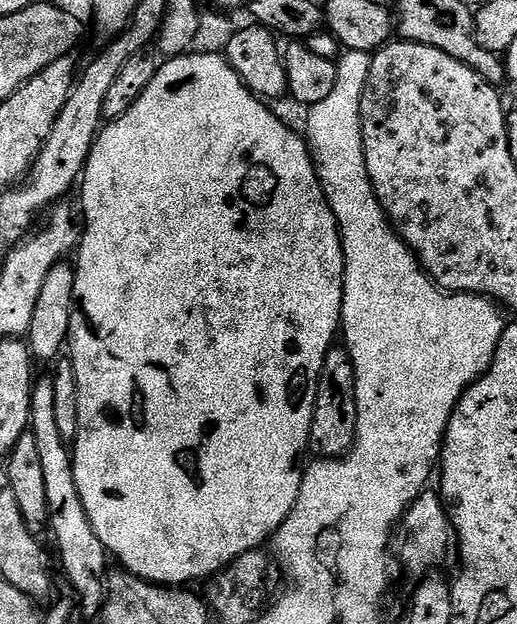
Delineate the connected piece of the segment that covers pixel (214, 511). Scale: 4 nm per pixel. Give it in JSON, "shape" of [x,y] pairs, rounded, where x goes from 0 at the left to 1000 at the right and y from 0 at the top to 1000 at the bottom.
{"shape":[[[358,85],[358,87],[352,87],[352,88],[344,88],[344,90],[340,90],[340,91],[338,91],[338,93],[327,93],[327,95],[325,95],[325,96],[323,96],[323,98],[317,98],[317,99],[311,99],[311,101],[309,101],[309,103],[308,103],[308,106],[304,106],[304,109],[302,109],[302,115],[300,115],[300,117],[298,117],[298,130],[290,130],[290,136],[282,136],[282,143],[280,143],[280,144],[279,144],[279,147],[277,147],[277,149],[275,149],[275,155],[267,155],[267,162],[259,162],[259,168],[251,168],[251,175],[250,175],[250,176],[248,176],[248,178],[246,178],[246,179],[244,179],[244,181],[236,181],[236,188],[228,188],[228,189],[226,189],[226,191],[221,191],[221,192],[215,192],[215,194],[209,194],[209,196],[203,196],[203,197],[201,197],[201,199],[199,199],[199,202],[195,202],[195,205],[193,205],[193,213],[191,213],[191,216],[188,216],[188,220],[186,220],[186,223],[184,223],[184,226],[180,226],[180,228],[178,228],[178,242],[176,242],[176,244],[174,244],[174,247],[170,247],[170,261],[168,261],[168,263],[166,263],[166,266],[162,266],[162,279],[161,279],[161,282],[159,282],[159,298],[157,298],[157,300],[155,300],[155,301],[153,301],[153,306],[155,306],[155,304],[157,304],[157,306],[155,306],[155,325],[157,325],[157,329],[159,329],[159,330],[162,330],[162,357],[161,357],[161,351],[159,351],[159,375],[157,375],[157,377],[155,377],[155,378],[153,378],[153,383],[151,383],[151,401],[149,401],[149,402],[147,402],[147,404],[145,404],[145,409],[143,409],[143,426],[145,426],[145,431],[147,431],[147,442],[145,442],[145,444],[143,444],[143,489],[141,489],[141,490],[139,490],[139,506],[137,506],[137,508],[135,508],[135,527],[133,527],[133,529],[132,529],[132,542],[133,542],[133,545],[135,545],[135,563],[137,563],[137,556],[139,556],[139,566],[135,566],[135,577],[137,577],[137,580],[139,580],[139,585],[141,585],[141,595],[143,595],[143,604],[145,604],[145,606],[147,606],[147,607],[149,607],[149,639],[151,639],[151,688],[149,688],[149,689],[147,689],[147,702],[145,702],[145,705],[143,705],[143,708],[141,708],[141,710],[139,710],[139,712],[137,712],[137,716],[135,716],[135,721],[137,721],[137,724],[139,724],[139,750],[141,750],[141,752],[143,752],[143,777],[151,777],[151,796],[159,796],[159,816],[166,816],[166,829],[174,829],[174,841],[182,841],[182,854],[190,854],[190,867],[197,867],[197,873],[199,873],[199,875],[201,875],[201,877],[203,877],[203,880],[207,880],[207,883],[209,883],[209,886],[211,886],[211,891],[215,891],[215,894],[217,894],[217,896],[219,896],[219,897],[222,897],[222,901],[224,901],[224,896],[226,896],[226,899],[228,899],[228,901],[232,901],[232,904],[230,904],[230,907],[232,907],[232,909],[234,909],[234,910],[238,910],[238,913],[242,913],[242,915],[250,915],[250,917],[251,917],[251,918],[253,918],[253,921],[263,921],[263,923],[267,923],[267,926],[271,926],[271,928],[280,928],[280,931],[282,931],[282,933],[286,933],[286,934],[308,934],[308,936],[309,936],[309,939],[311,939],[311,941],[356,941],[356,939],[358,939],[358,938],[379,938],[379,936],[371,936],[371,934],[379,934],[379,933],[383,933],[383,931],[385,931],[385,928],[389,928],[389,931],[400,931],[400,929],[404,929],[404,928],[408,928],[408,926],[410,926],[410,923],[412,923],[412,921],[422,921],[422,920],[426,920],[426,917],[427,917],[427,915],[431,915],[431,913],[433,913],[433,910],[437,910],[437,909],[441,909],[441,907],[445,907],[445,905],[447,905],[447,902],[451,902],[451,899],[453,899],[453,897],[456,897],[456,896],[458,896],[458,894],[460,894],[460,893],[468,893],[468,886],[476,886],[476,885],[478,885],[478,883],[493,883],[493,881],[497,881],[497,880],[503,880],[503,878],[509,878],[509,877],[511,877],[511,875],[513,875],[513,872],[516,872],[516,870],[518,870],[518,869],[520,869],[520,865],[524,865],[524,864],[526,864],[526,862],[528,862],[528,859],[532,859],[532,854],[534,854],[534,849],[538,849],[538,848],[540,848],[540,845],[544,845],[544,841],[545,841],[545,840],[547,840],[547,838],[549,838],[549,837],[551,837],[551,835],[553,835],[553,829],[555,829],[555,827],[557,827],[557,824],[559,824],[559,822],[561,822],[561,816],[569,816],[569,803],[576,803],[576,790],[578,790],[578,788],[580,788],[580,769],[582,769],[582,766],[584,766],[584,755],[582,755],[582,750],[578,750],[578,752],[576,752],[576,750],[573,750],[573,740],[576,740],[576,739],[578,739],[578,736],[580,736],[580,728],[584,728],[584,726],[586,726],[586,723],[588,723],[588,721],[590,721],[590,723],[592,723],[592,724],[594,724],[594,723],[596,723],[596,721],[598,721],[598,716],[600,716],[600,688],[602,688],[602,686],[603,686],[603,670],[605,670],[605,668],[607,668],[607,643],[609,643],[609,641],[611,641],[611,625],[613,625],[613,623],[615,623],[615,604],[617,604],[617,603],[619,603],[619,599],[621,599],[621,598],[623,598],[623,585],[625,585],[625,583],[627,583],[627,580],[629,580],[629,579],[631,579],[631,572],[632,572],[632,571],[634,571],[634,563],[636,563],[636,561],[638,561],[638,559],[640,559],[640,558],[642,558],[642,554],[644,554],[644,553],[646,553],[646,551],[648,551],[648,550],[650,550],[650,548],[652,548],[652,543],[654,543],[654,532],[656,532],[656,530],[658,530],[658,529],[660,529],[660,524],[662,524],[662,519],[660,519],[660,514],[658,514],[658,503],[660,503],[660,502],[662,502],[662,482],[663,482],[663,481],[665,481],[665,401],[663,401],[663,399],[662,399],[662,393],[660,393],[660,391],[658,391],[658,369],[656,369],[656,367],[654,367],[654,361],[652,361],[652,359],[650,359],[650,349],[648,349],[648,348],[646,348],[646,341],[644,341],[644,340],[642,340],[642,337],[640,337],[640,335],[638,335],[638,329],[636,329],[636,327],[634,327],[634,324],[632,324],[632,322],[631,322],[631,316],[629,316],[629,314],[627,314],[627,311],[625,311],[625,309],[623,309],[623,296],[621,296],[621,295],[619,295],[619,285],[617,285],[617,284],[615,284],[615,277],[613,277],[613,276],[611,276],[611,263],[609,263],[609,261],[605,261],[605,260],[603,260],[603,244],[602,244],[602,240],[600,240],[600,237],[598,237],[598,234],[596,234],[596,231],[594,231],[594,228],[590,228],[590,224],[588,224],[588,223],[586,223],[586,221],[582,221],[582,218],[580,218],[580,223],[578,223],[578,220],[576,220],[576,218],[573,218],[573,216],[571,216],[571,213],[569,213],[569,212],[565,212],[565,210],[563,210],[563,207],[561,207],[561,205],[557,205],[557,204],[555,204],[555,200],[553,200],[553,199],[549,199],[549,197],[547,197],[547,194],[545,194],[545,192],[542,192],[542,191],[540,191],[540,188],[538,188],[538,186],[534,186],[534,184],[532,184],[532,181],[530,181],[530,179],[526,179],[526,178],[524,178],[524,175],[522,175],[522,173],[518,173],[518,171],[524,171],[524,170],[520,170],[520,167],[518,167],[518,165],[516,165],[516,163],[513,163],[513,160],[509,160],[509,159],[505,159],[505,157],[503,157],[503,154],[499,154],[499,152],[495,152],[495,151],[493,151],[493,149],[491,149],[491,147],[489,147],[489,146],[485,146],[485,143],[484,143],[484,141],[480,141],[480,138],[476,138],[476,135],[474,135],[474,133],[472,133],[472,131],[470,131],[470,130],[466,130],[466,127],[464,127],[464,125],[462,125],[462,123],[460,123],[460,117],[458,117],[458,115],[456,115],[456,112],[453,112],[453,111],[451,111],[451,109],[449,109],[449,106],[445,106],[445,104],[443,104],[443,101],[441,101],[441,96],[439,96],[439,93],[435,93],[435,90],[433,90],[433,88],[431,88],[431,87],[416,87],[416,88],[391,88],[391,87],[373,87],[373,85]]]}

